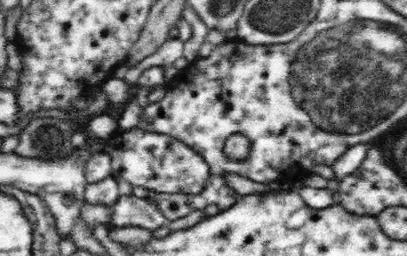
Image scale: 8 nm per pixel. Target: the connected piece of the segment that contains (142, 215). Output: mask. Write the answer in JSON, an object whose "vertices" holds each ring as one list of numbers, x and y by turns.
{"vertices":[[120,195,119,199,113,203,114,213,111,216,111,227,127,227,135,225,149,230,159,229,163,225,169,225,168,220,159,210,158,207,147,207,145,198,139,198,129,195]]}

